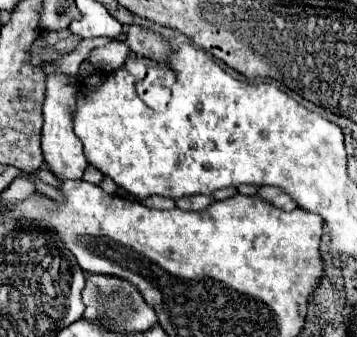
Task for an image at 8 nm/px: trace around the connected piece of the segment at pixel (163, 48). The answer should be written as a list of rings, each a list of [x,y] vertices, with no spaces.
[[[128,26],[124,44],[130,48],[132,54],[156,58],[156,60],[160,60],[160,56],[164,58],[170,50],[170,44],[160,34],[146,30],[142,26]]]

